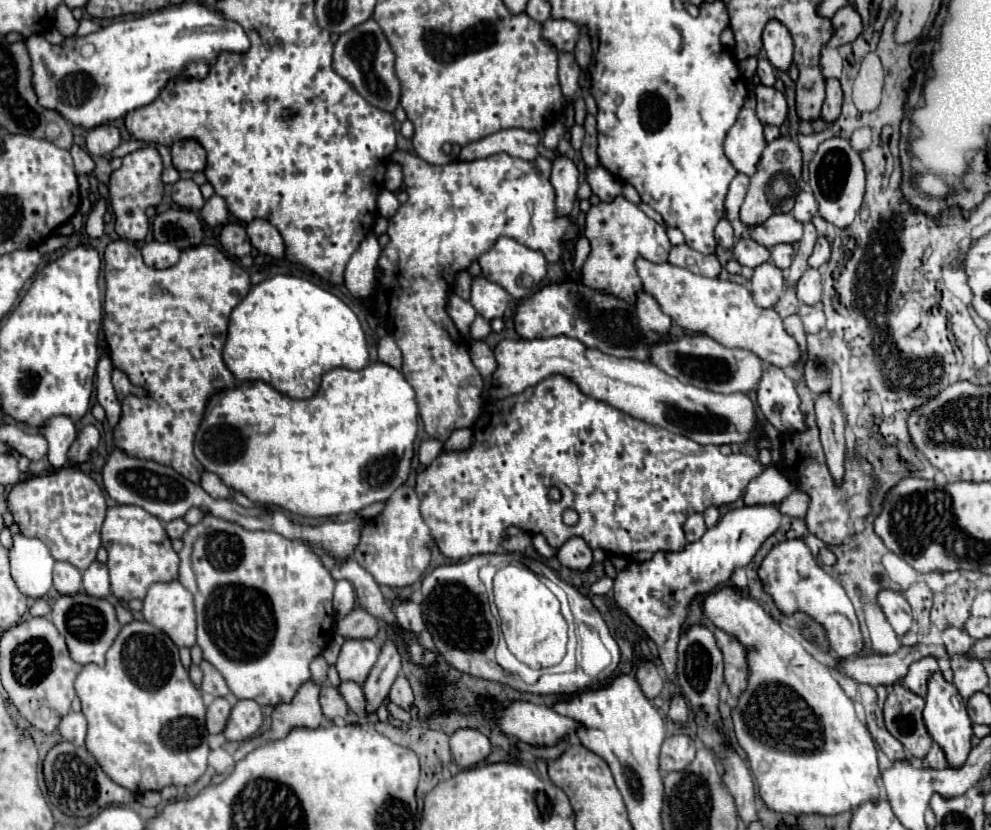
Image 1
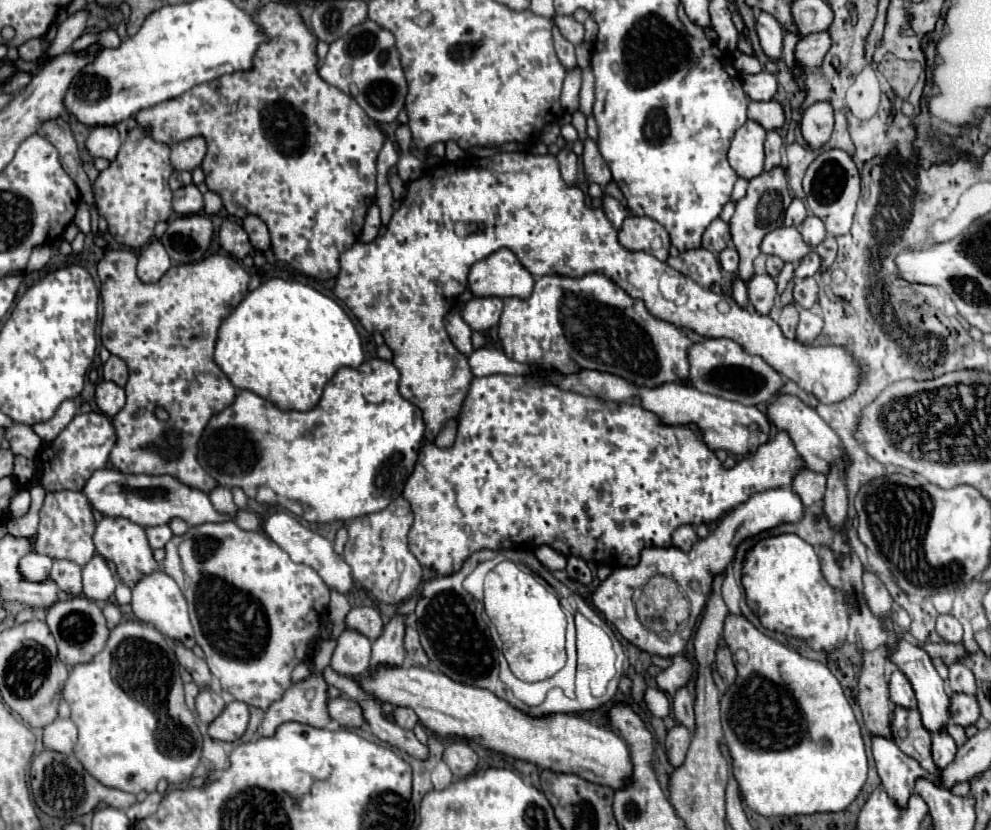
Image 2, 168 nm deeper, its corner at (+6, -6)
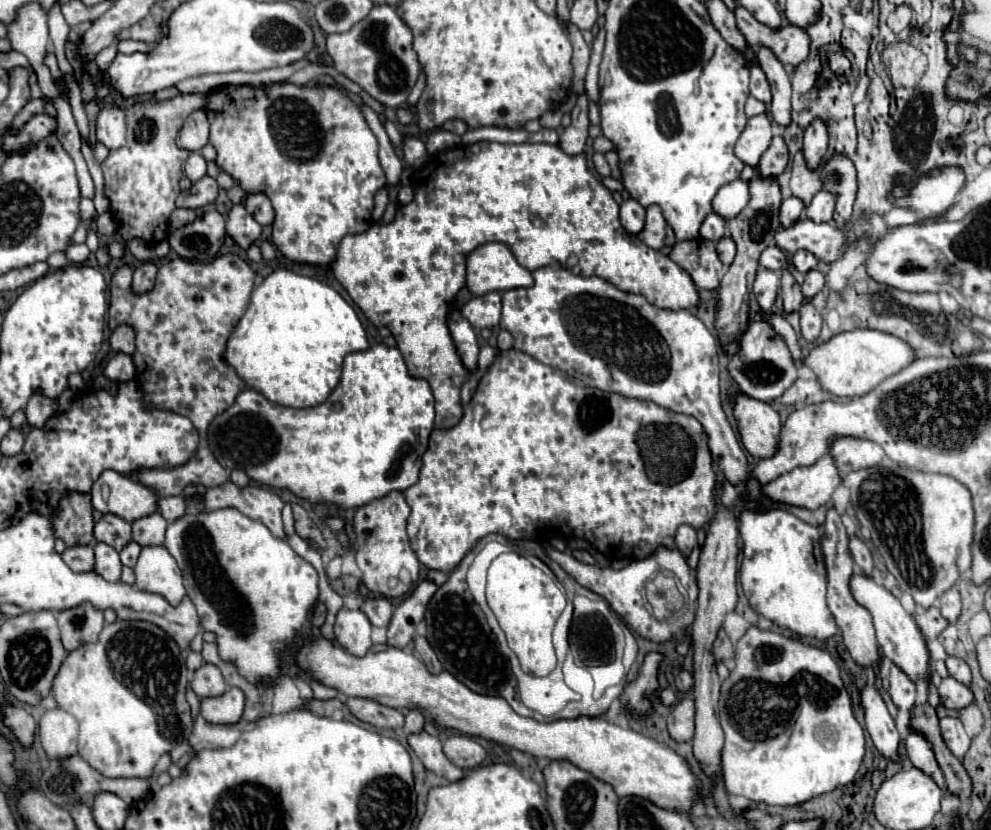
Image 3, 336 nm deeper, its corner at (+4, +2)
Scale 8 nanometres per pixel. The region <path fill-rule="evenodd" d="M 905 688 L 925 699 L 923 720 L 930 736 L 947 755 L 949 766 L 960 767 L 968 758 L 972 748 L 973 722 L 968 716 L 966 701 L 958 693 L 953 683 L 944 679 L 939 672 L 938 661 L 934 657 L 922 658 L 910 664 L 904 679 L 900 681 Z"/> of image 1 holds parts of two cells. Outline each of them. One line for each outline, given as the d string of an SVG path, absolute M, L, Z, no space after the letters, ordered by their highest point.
M934 657L922 658L910 664L908 672L904 675L901 684L910 692L925 699L927 695L927 680L933 671L939 671L938 661Z
M933 671L928 677L923 720L934 742L937 742L947 755L949 766L960 767L968 758L973 746L971 742L973 722L968 716L966 701L958 693L956 686L944 679L942 672Z

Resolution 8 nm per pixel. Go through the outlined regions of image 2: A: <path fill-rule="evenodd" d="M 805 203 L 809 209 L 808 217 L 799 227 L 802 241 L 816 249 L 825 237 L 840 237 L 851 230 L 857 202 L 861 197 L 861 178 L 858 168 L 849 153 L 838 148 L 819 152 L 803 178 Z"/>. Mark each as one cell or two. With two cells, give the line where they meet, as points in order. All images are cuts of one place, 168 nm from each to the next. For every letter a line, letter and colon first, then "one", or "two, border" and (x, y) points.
A: two, border (809, 213), (815, 215), (822, 222), (827, 234)

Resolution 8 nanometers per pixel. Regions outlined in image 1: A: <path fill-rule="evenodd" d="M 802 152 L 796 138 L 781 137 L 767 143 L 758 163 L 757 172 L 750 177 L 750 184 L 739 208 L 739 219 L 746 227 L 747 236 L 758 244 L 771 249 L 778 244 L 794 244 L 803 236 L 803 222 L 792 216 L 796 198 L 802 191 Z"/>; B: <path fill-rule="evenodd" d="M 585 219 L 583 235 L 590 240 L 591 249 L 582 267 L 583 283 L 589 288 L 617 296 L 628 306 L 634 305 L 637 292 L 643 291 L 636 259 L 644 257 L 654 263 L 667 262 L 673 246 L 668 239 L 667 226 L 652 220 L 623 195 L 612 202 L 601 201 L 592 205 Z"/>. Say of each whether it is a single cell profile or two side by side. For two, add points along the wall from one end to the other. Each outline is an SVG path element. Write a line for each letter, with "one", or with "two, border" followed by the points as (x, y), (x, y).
A: two, border (790, 213), (774, 213), (762, 224), (746, 228)
B: one

